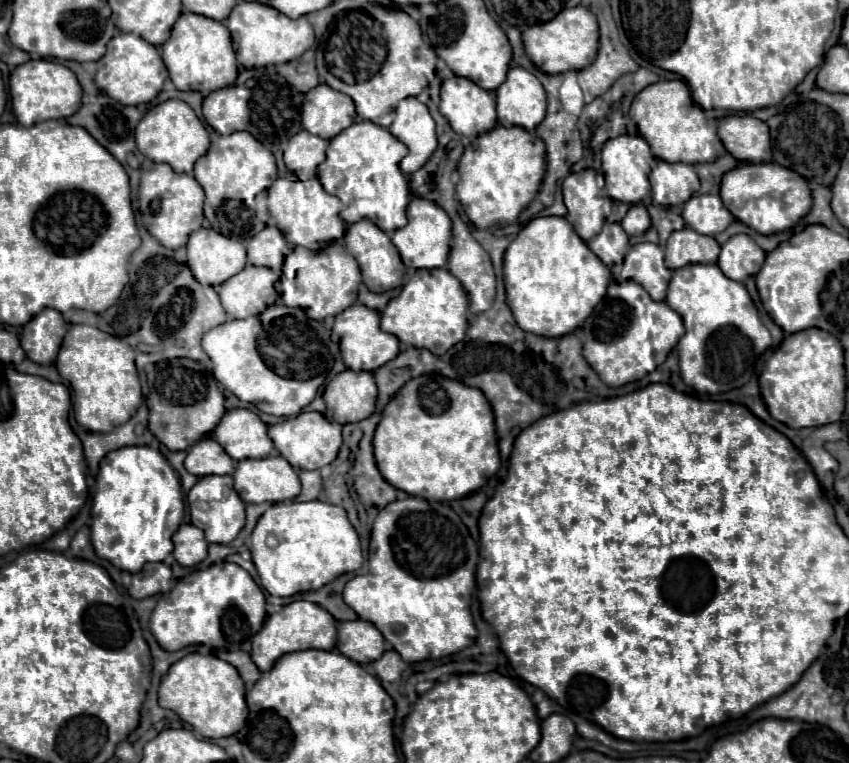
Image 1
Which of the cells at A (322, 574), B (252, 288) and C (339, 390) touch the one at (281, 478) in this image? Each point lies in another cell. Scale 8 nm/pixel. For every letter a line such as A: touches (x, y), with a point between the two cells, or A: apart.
A: touches (282, 500)
B: apart
C: apart

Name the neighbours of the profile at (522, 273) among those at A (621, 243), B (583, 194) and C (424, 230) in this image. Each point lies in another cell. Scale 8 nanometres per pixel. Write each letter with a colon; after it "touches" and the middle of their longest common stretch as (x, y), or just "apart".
A: touches (597, 256)
B: touches (574, 230)
C: apart

